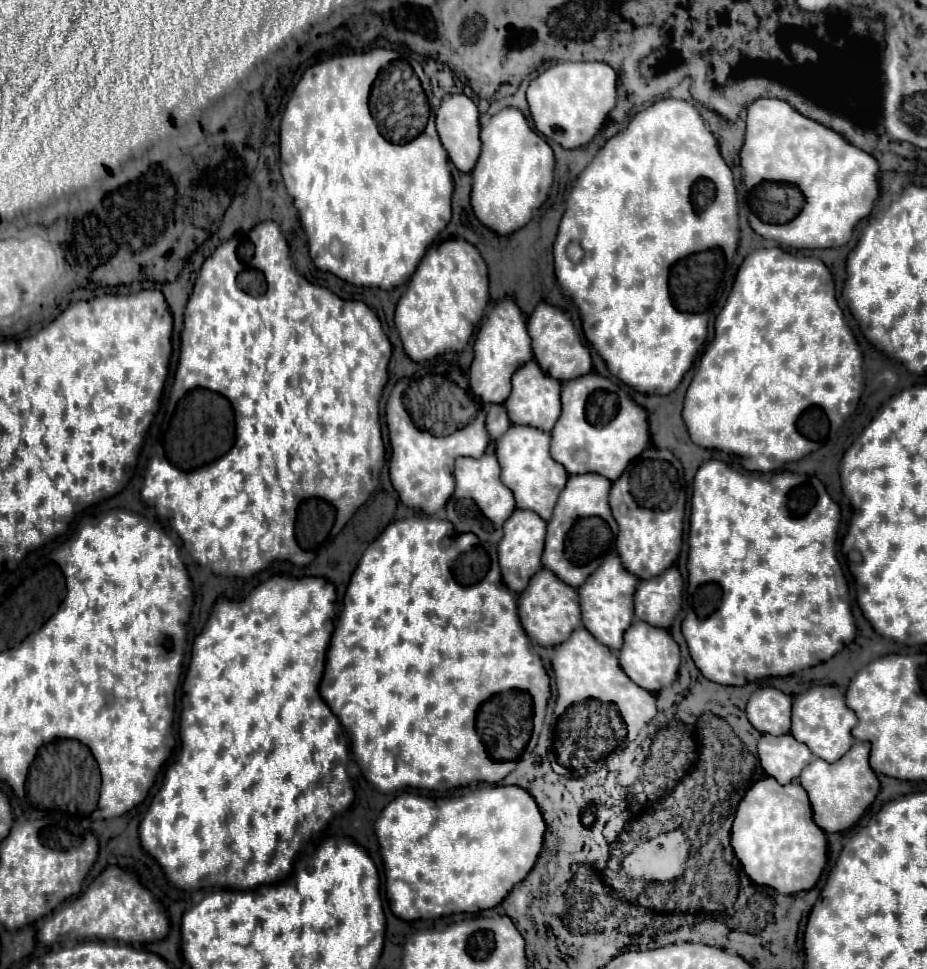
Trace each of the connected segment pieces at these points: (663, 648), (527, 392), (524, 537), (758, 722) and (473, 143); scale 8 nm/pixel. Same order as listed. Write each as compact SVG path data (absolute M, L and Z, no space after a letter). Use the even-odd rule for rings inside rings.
M635 621L635 625L631 625L625 631L625 643L617 655L619 655L619 665L623 667L623 673L645 691L657 693L663 687L669 687L677 677L679 645L671 639L671 635L665 629L657 629L643 621Z
M529 361L523 367L519 367L519 371L515 371L511 383L513 383L513 391L511 391L509 399L505 401L507 415L509 415L511 423L523 423L529 427L539 427L539 431L549 433L561 415L561 401L559 401L561 383L557 379L547 377L535 361Z
M515 509L511 519L507 519L507 523L503 525L503 539L499 541L499 547L497 547L499 567L507 589L511 589L513 593L521 593L527 587L529 579L541 569L543 543L545 543L545 521L533 511ZM537 553L539 553L539 559L537 559Z
M761 687L747 703L747 719L759 733L787 735L791 727L791 697L773 687Z
M447 95L437 111L437 133L439 139L449 155L449 161L461 171L461 173L469 173L479 157L481 151L481 143L479 143L479 113L477 113L477 105L467 97L467 95Z

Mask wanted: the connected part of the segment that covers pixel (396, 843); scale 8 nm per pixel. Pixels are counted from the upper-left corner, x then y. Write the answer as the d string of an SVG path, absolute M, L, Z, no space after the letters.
M515 785L481 787L453 799L427 799L413 793L401 793L375 821L391 911L403 921L415 921L453 913L477 913L499 905L533 869L543 845L543 833L545 821L535 799Z

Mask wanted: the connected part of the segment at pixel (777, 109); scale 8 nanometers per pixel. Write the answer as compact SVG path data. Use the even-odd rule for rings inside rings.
M757 99L749 105L747 133L739 157L747 189L769 181L755 191L755 209L747 215L751 229L791 249L831 249L845 245L857 221L871 213L879 195L879 165L869 153L853 147L821 123L803 117L781 99Z

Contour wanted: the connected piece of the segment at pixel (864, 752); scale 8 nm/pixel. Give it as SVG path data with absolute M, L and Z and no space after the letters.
M855 743L843 759L827 763L823 759L813 759L799 775L801 787L807 791L813 819L825 833L851 829L865 809L873 803L879 791L879 779L869 767L869 743Z

